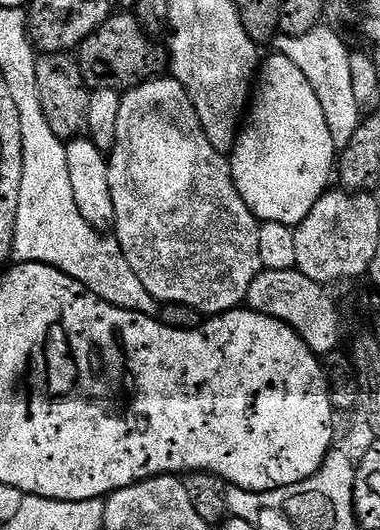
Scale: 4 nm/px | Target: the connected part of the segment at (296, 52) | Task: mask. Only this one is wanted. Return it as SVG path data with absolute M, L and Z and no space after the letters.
M317 25L303 35L287 35L280 39L277 54L288 57L288 61L294 62L300 73L308 77L308 85L312 85L312 89L316 89L316 97L320 97L324 118L328 121L328 133L332 133L335 148L346 147L364 118L352 90L351 48L346 48L343 36L327 25Z

